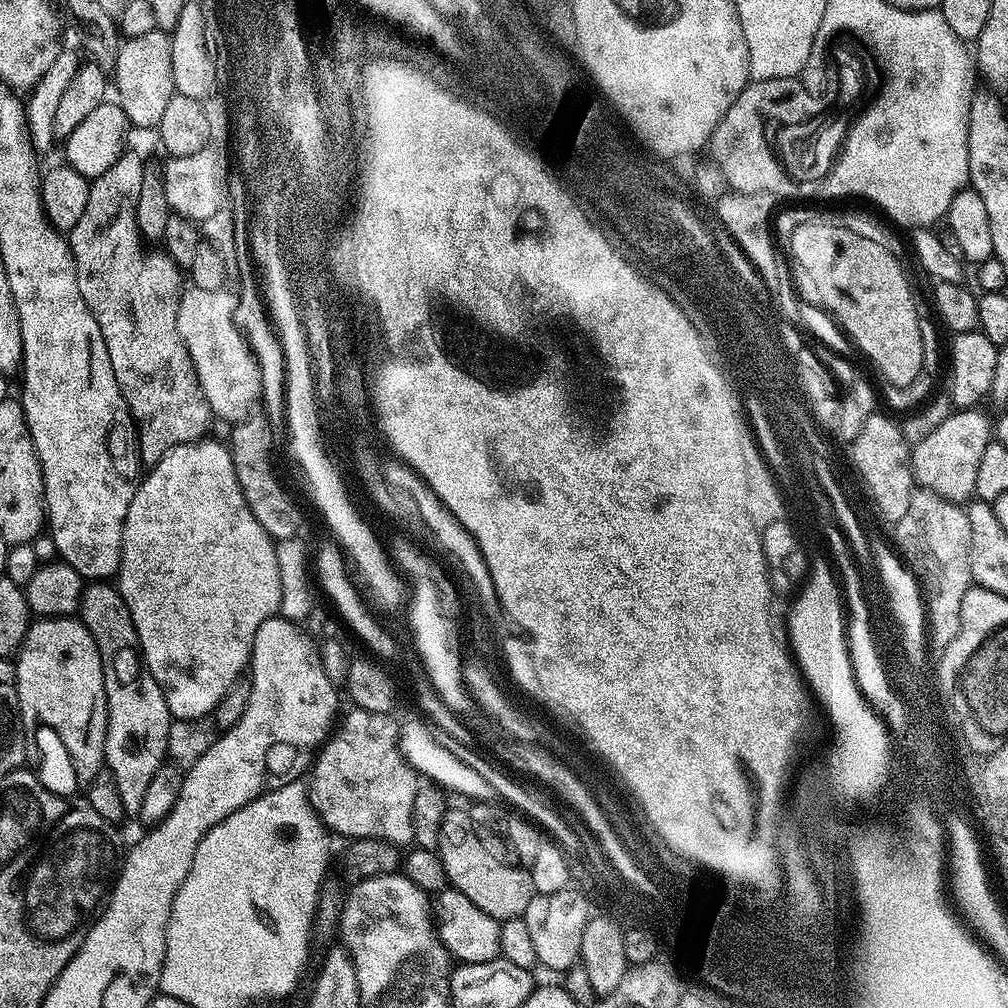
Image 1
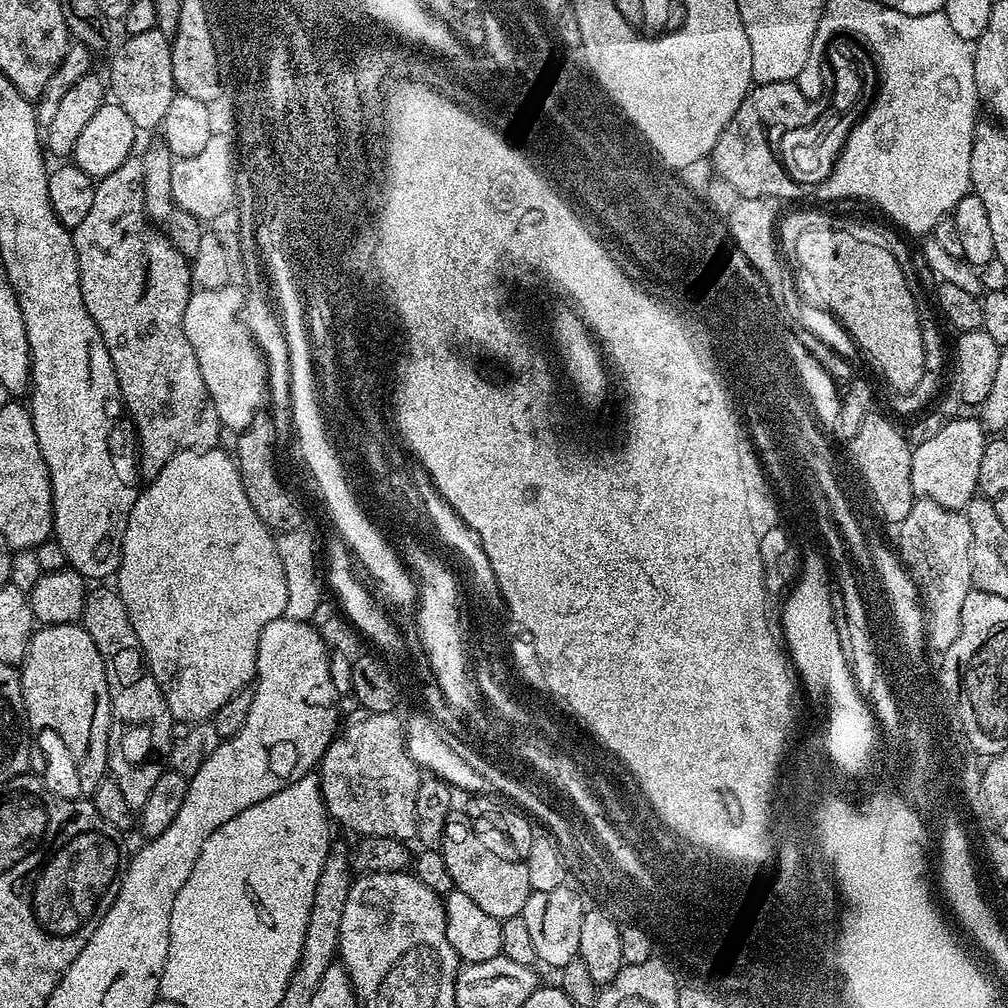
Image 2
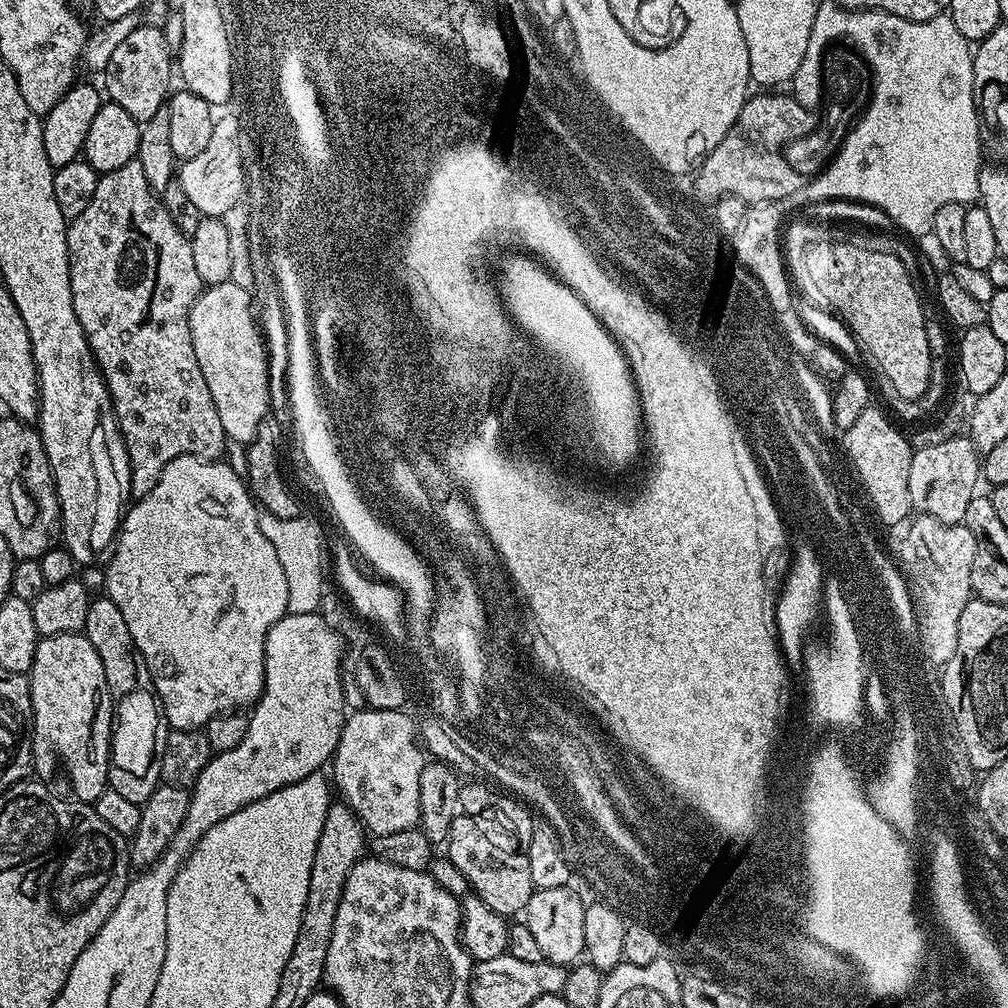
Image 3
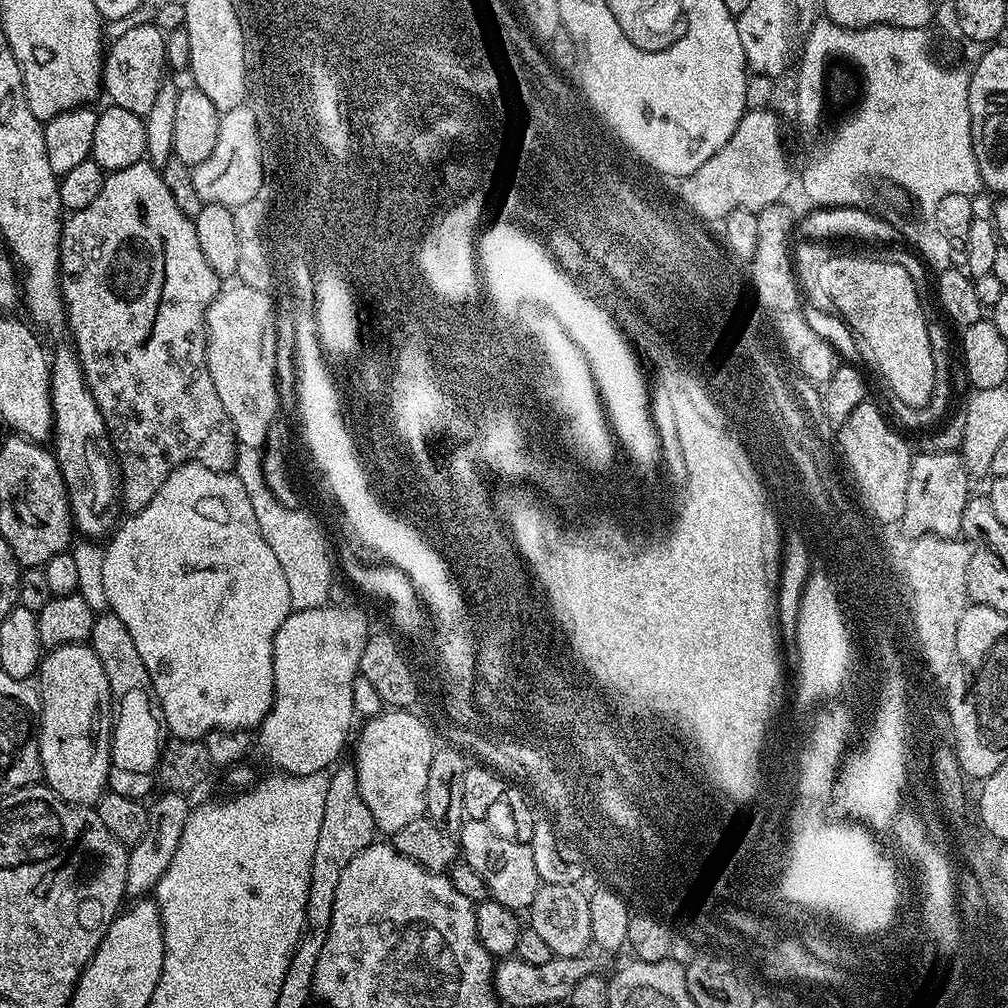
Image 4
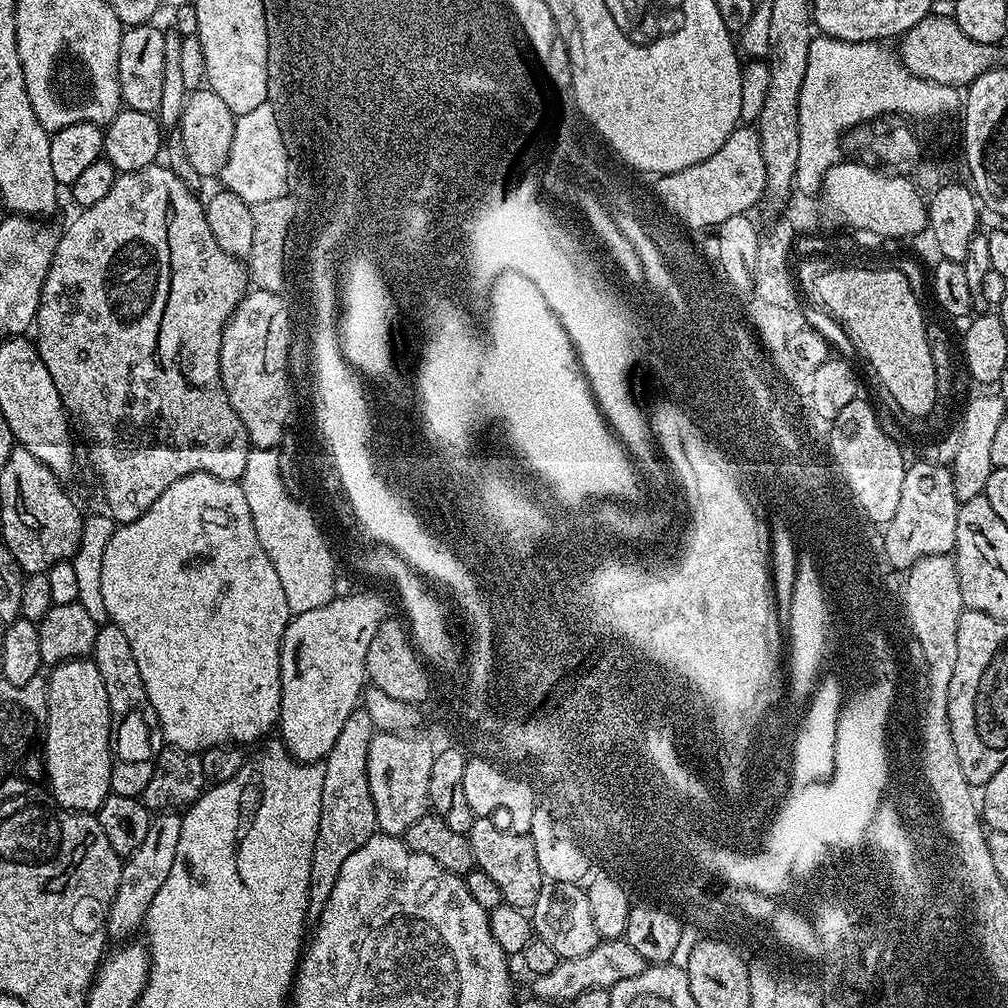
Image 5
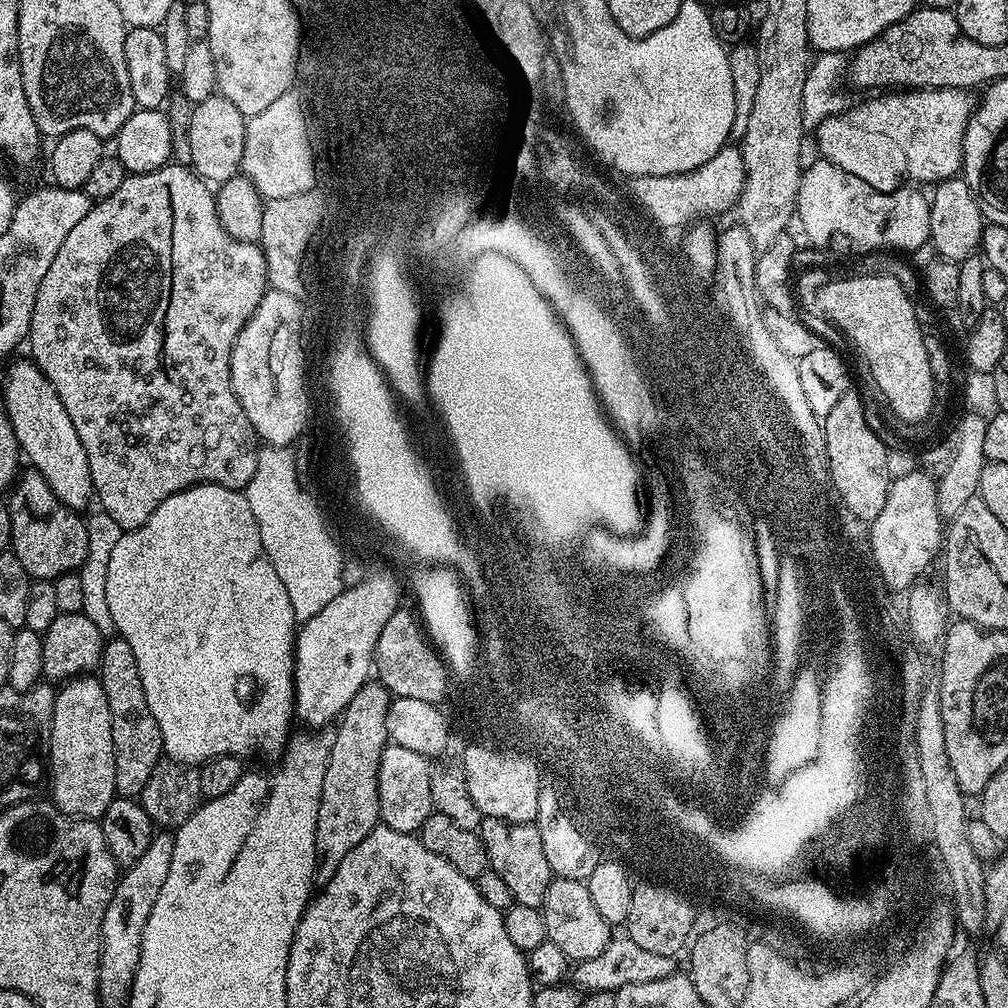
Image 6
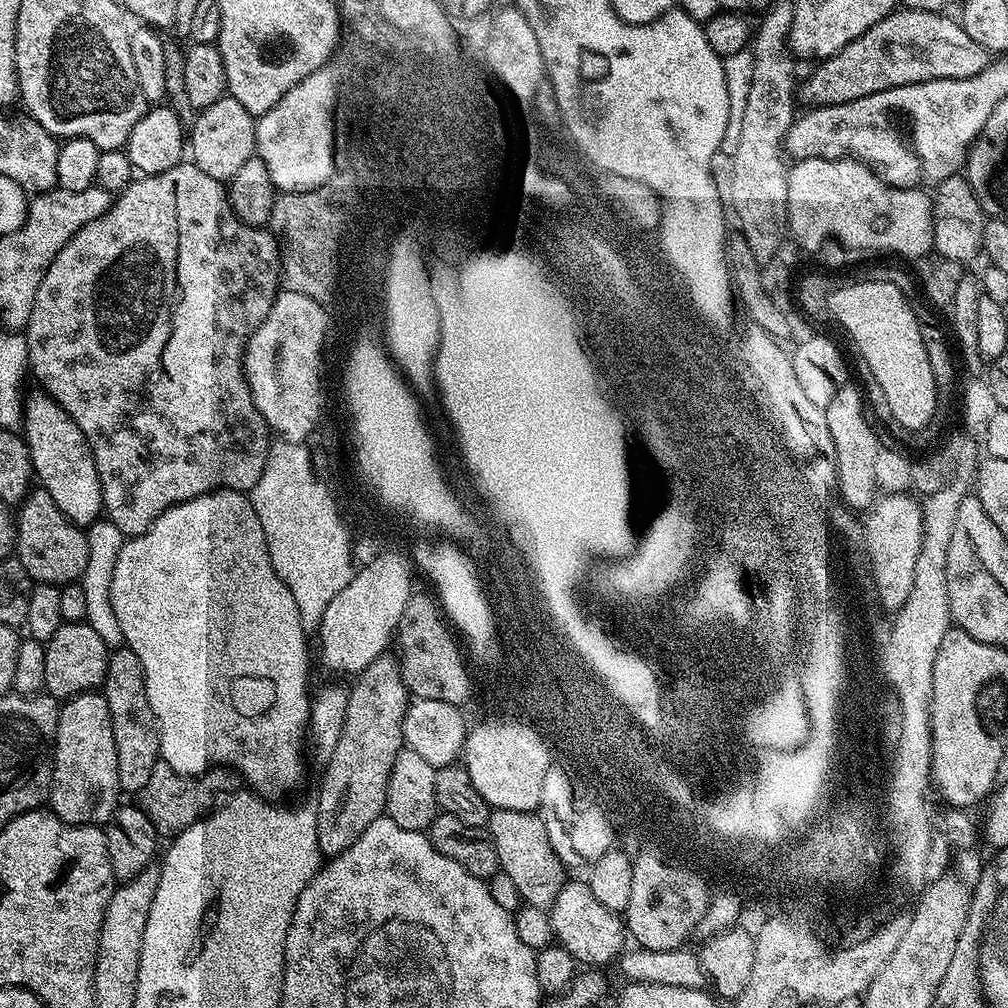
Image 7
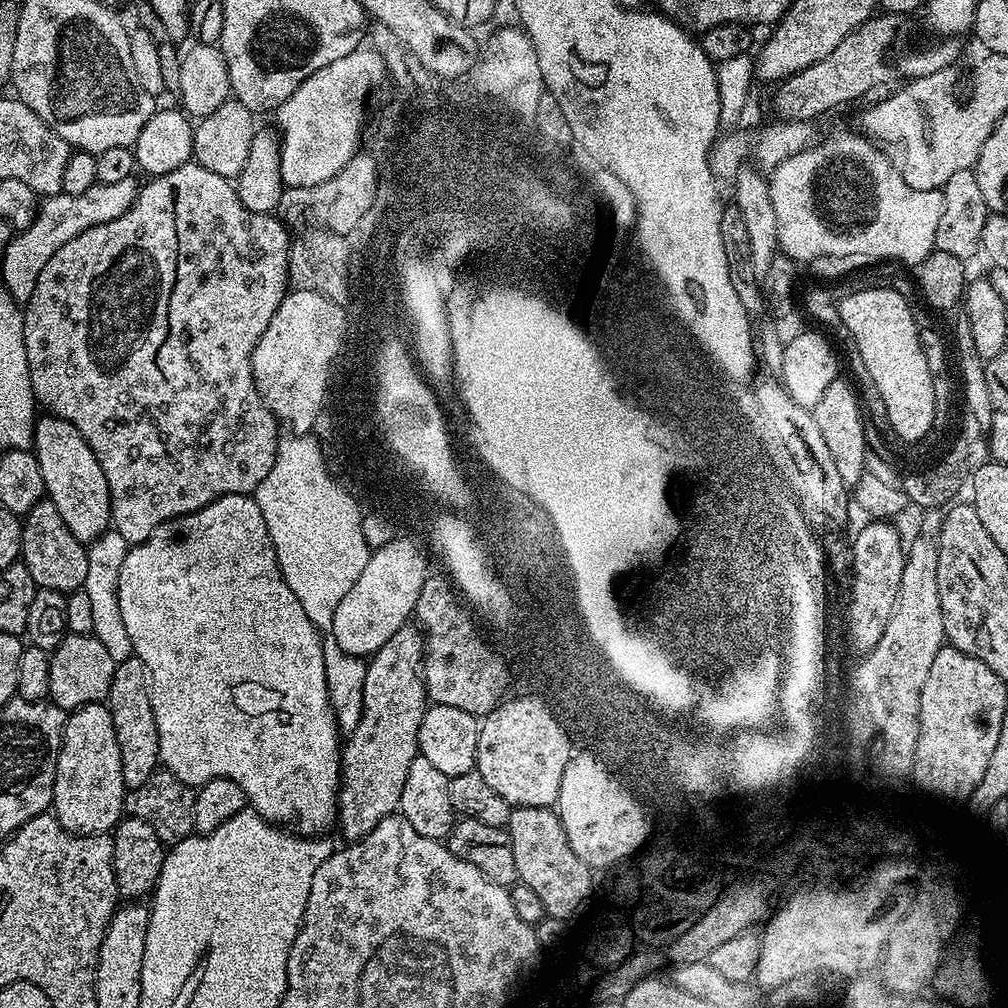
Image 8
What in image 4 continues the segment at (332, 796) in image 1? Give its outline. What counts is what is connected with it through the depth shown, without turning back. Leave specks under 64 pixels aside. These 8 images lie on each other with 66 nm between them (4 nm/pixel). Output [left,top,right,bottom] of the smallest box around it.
[354,710,438,834]

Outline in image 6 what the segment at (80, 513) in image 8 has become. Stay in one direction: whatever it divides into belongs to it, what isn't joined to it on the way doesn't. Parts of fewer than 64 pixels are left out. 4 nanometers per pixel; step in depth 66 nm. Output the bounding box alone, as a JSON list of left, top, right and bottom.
[2,358,93,510]

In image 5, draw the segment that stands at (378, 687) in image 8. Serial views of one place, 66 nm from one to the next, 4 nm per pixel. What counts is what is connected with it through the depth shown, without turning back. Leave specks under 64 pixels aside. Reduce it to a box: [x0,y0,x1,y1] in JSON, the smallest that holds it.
[309,712,377,914]

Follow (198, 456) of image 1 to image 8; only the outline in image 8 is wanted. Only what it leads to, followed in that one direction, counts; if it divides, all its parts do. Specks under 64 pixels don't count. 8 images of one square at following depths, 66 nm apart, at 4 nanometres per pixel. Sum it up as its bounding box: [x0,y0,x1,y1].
[118,495,342,837]

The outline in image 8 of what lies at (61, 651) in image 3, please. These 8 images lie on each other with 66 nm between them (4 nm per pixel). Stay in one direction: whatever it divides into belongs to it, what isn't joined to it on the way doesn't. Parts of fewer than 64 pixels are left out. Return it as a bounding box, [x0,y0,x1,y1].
[51,703,125,836]

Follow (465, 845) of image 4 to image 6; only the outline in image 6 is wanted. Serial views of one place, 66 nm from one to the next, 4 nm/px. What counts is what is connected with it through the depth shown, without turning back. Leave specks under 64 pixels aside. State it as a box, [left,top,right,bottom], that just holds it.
[478,816,554,908]

